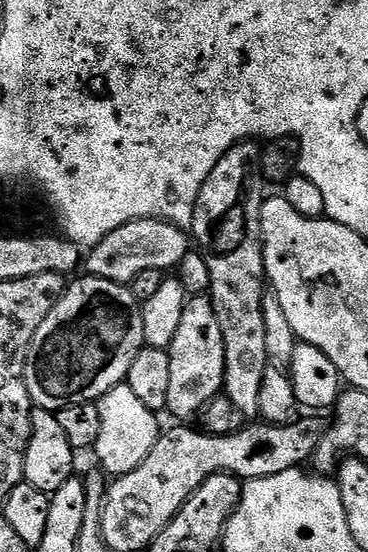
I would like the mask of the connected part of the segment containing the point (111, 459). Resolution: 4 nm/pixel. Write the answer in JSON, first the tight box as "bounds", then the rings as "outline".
{"bounds":[92,385,160,477],"outline":[[[125,385],[112,388],[97,400],[97,404],[100,409],[100,437],[92,451],[98,454],[102,462],[101,470],[110,477],[132,473],[132,469],[136,469],[136,465],[140,465],[140,461],[152,453],[152,445],[156,445],[160,434],[159,416],[148,410],[138,400],[136,393],[132,393],[132,389]]]}

